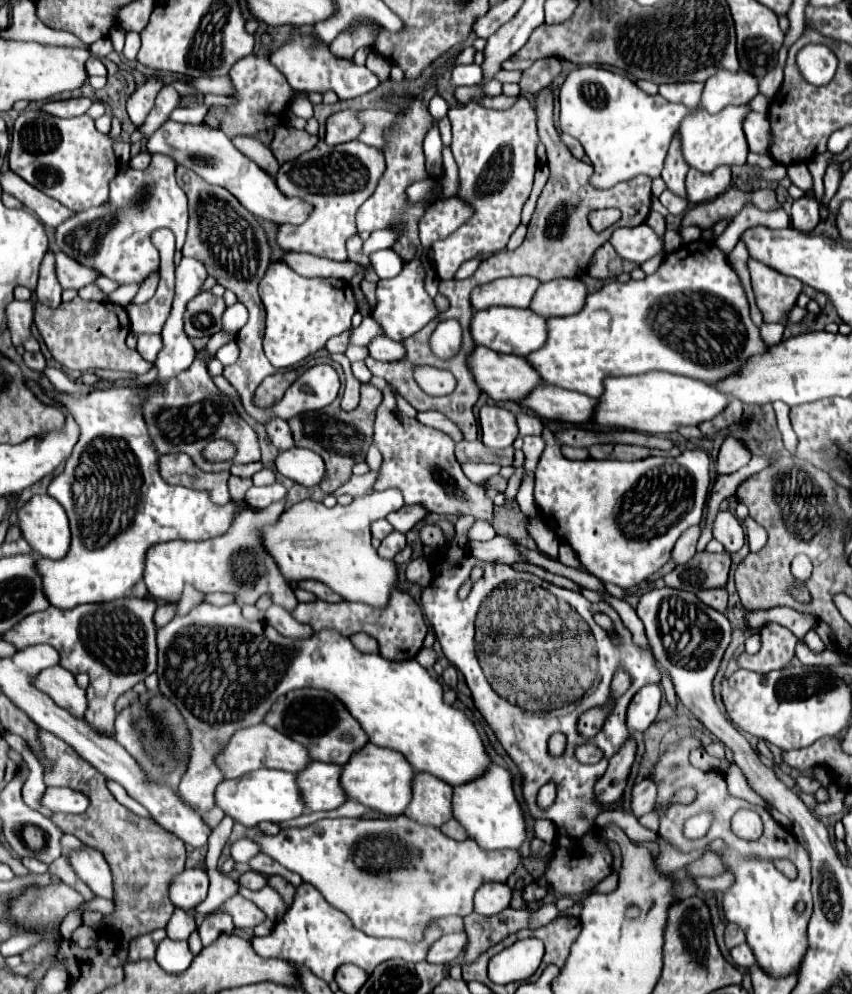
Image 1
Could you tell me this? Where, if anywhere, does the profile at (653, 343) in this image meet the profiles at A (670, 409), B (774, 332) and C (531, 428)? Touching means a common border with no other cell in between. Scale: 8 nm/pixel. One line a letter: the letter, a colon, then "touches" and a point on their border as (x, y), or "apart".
A: touches (653, 371)
B: touches (761, 337)
C: apart

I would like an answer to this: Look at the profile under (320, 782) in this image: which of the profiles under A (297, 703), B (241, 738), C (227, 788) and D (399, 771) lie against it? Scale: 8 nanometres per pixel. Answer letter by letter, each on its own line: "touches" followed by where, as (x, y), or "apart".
A: touches (327, 762)
B: touches (304, 767)
C: touches (300, 792)
D: touches (341, 784)

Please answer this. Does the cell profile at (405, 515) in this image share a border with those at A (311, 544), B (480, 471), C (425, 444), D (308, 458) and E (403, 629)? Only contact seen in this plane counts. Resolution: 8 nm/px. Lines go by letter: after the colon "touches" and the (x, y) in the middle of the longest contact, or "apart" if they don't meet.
A: touches (394, 511)
B: apart
C: touches (418, 504)
D: apart
E: apart

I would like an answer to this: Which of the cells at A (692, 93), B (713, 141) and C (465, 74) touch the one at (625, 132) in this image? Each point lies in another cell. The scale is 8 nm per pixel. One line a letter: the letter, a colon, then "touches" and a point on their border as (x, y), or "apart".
A: touches (675, 102)
B: touches (682, 120)
C: apart

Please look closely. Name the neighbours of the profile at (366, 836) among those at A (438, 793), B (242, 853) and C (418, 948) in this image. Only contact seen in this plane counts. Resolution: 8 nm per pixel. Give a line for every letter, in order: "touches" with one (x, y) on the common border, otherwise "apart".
A: touches (419, 823)
B: touches (258, 843)
C: touches (354, 923)

